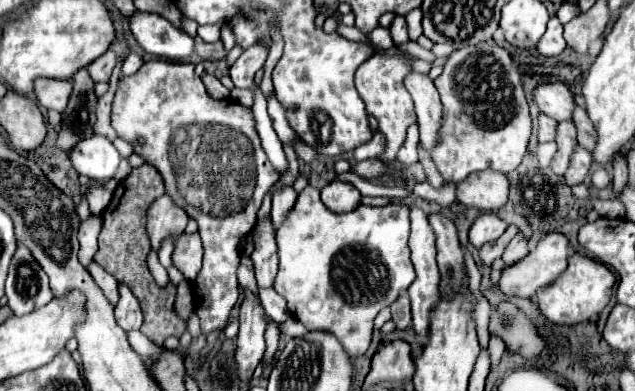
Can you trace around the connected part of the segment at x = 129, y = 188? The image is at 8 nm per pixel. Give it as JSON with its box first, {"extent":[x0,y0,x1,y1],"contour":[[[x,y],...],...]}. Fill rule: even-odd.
{"extent":[95,164,187,346],"contour":[[[143,164],[139,168],[133,168],[133,172],[117,186],[111,204],[105,208],[103,212],[103,228],[99,234],[99,250],[95,254],[95,262],[107,270],[119,284],[127,284],[133,294],[137,296],[137,300],[143,306],[143,334],[163,346],[165,338],[175,336],[181,338],[181,334],[187,328],[187,322],[181,320],[175,312],[175,296],[177,296],[177,288],[175,284],[167,284],[165,288],[157,286],[155,278],[151,276],[149,268],[147,268],[147,254],[151,250],[151,242],[149,242],[149,234],[147,234],[147,226],[143,232],[143,220],[147,224],[147,210],[151,206],[151,202],[155,198],[159,198],[165,192],[163,186],[163,178],[161,174],[151,166],[151,164]],[[145,238],[145,244],[143,244]]]}

